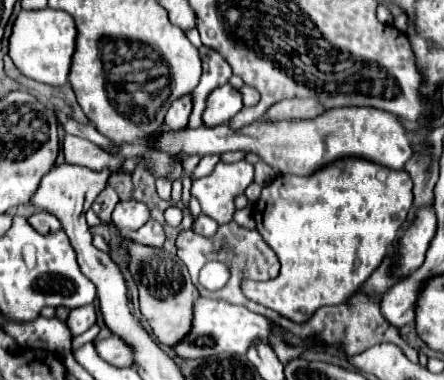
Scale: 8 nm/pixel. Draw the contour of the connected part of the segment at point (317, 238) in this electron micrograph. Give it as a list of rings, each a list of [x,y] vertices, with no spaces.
[[[342,159],[342,163],[330,163],[322,171],[302,179],[296,175],[276,177],[262,189],[262,195],[252,213],[258,223],[258,233],[276,251],[282,269],[280,275],[266,283],[244,281],[244,295],[260,305],[266,305],[294,323],[306,323],[316,309],[324,305],[340,305],[350,299],[364,285],[364,281],[378,269],[382,259],[394,247],[400,235],[400,227],[412,207],[412,183],[404,171],[366,163],[366,159]]]

